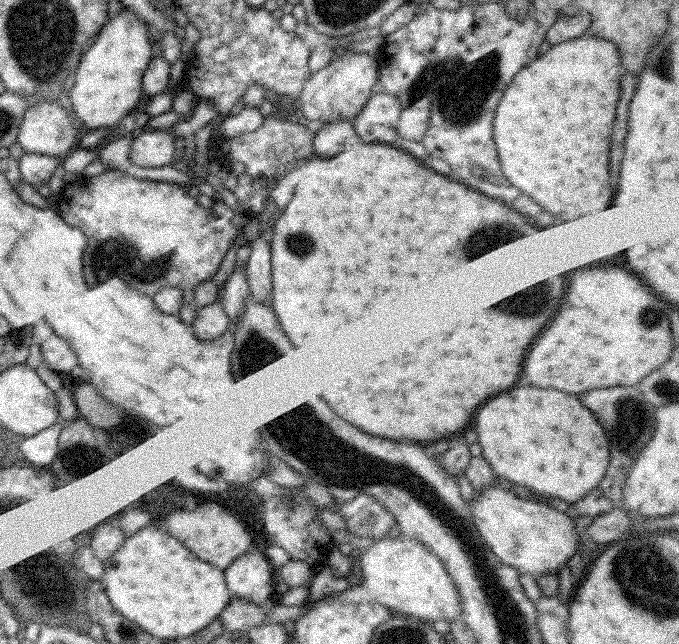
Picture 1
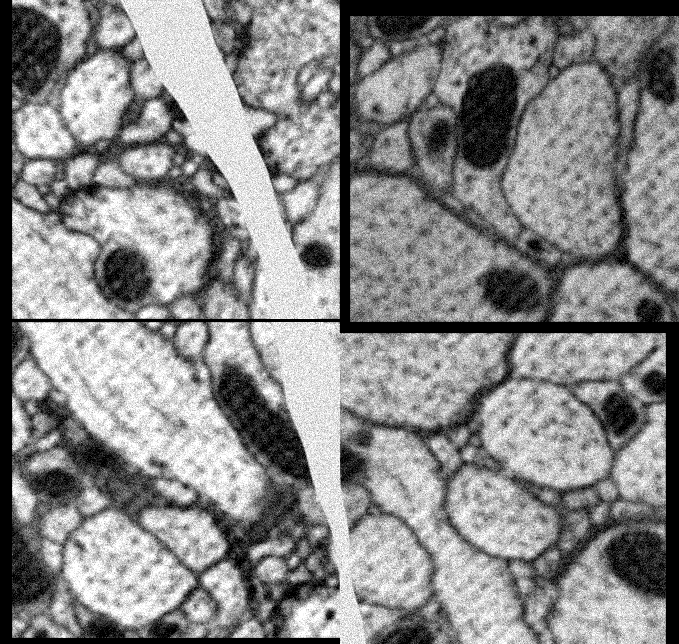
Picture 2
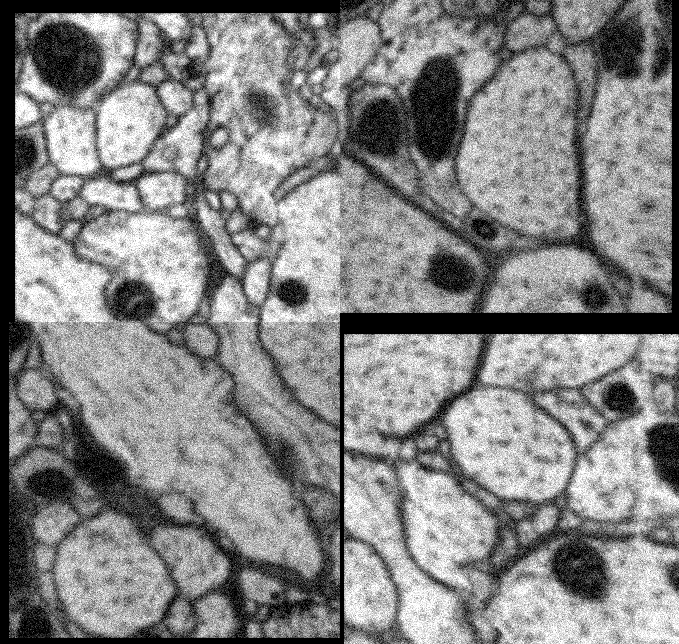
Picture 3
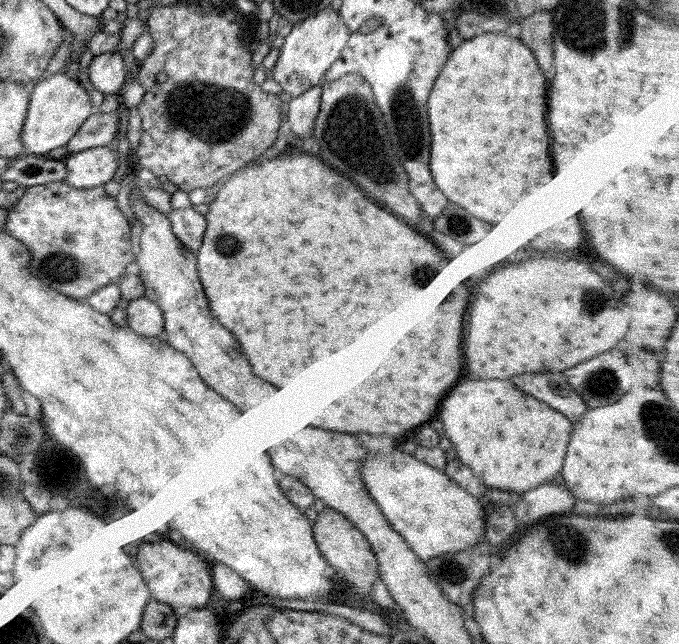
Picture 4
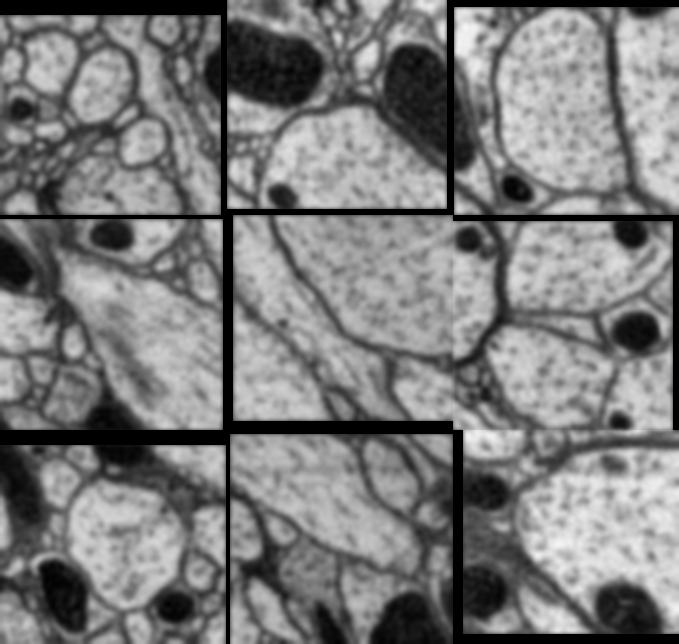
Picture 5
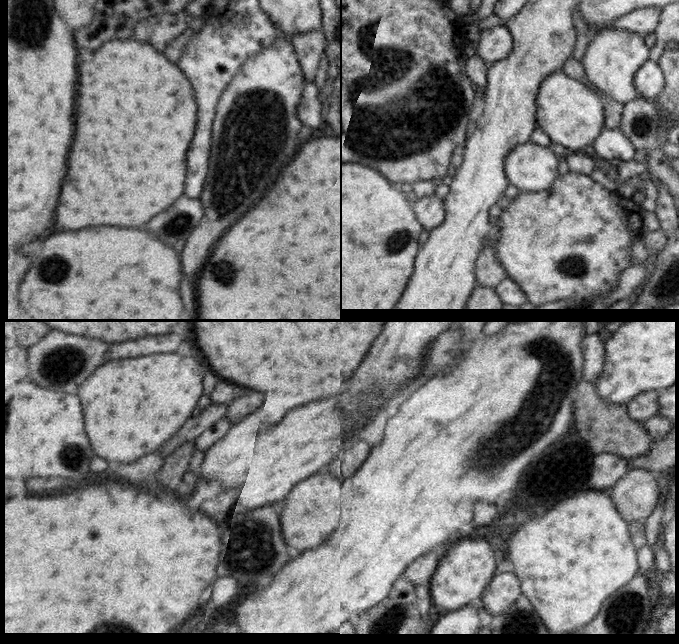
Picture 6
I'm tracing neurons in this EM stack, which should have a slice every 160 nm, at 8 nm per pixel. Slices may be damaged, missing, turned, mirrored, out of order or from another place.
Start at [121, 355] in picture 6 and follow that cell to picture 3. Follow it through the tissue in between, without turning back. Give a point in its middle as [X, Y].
[577, 415]

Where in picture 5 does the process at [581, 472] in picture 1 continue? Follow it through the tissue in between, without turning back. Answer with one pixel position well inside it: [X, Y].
[558, 383]

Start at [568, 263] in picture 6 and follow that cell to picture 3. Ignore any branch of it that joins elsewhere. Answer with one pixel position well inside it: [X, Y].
[159, 275]

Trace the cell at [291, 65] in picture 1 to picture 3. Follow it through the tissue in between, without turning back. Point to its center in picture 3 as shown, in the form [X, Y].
[261, 132]

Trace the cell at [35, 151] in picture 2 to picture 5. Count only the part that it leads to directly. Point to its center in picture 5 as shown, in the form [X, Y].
[52, 56]

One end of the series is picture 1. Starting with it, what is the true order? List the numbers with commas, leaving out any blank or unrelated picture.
1, 2, 3, 4, 5, 6

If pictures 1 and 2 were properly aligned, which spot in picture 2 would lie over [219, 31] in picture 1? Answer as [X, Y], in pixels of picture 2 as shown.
[275, 23]

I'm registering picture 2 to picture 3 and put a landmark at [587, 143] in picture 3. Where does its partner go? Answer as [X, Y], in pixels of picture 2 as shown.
[625, 155]

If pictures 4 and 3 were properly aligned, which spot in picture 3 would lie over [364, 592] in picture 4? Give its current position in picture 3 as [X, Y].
[371, 610]

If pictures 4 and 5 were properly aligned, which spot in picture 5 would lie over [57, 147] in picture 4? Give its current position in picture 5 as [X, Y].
[115, 117]

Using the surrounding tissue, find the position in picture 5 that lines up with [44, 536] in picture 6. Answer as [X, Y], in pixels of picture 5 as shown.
[674, 482]

